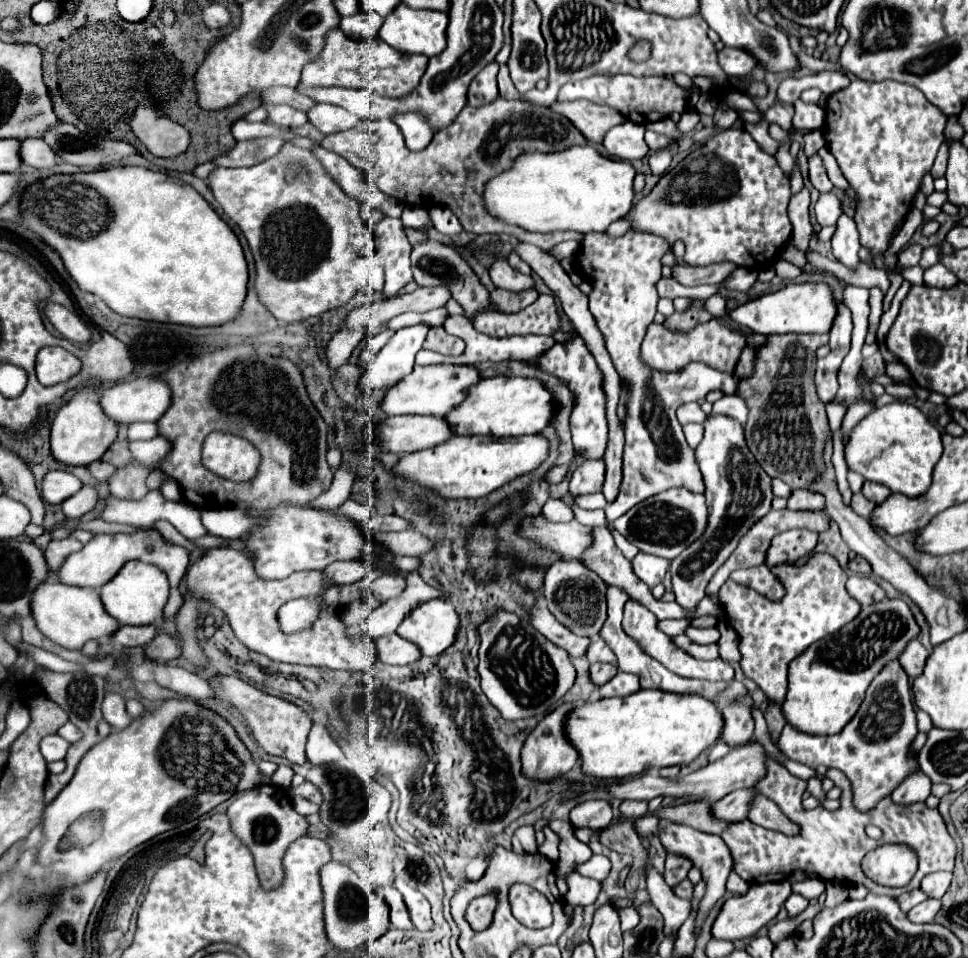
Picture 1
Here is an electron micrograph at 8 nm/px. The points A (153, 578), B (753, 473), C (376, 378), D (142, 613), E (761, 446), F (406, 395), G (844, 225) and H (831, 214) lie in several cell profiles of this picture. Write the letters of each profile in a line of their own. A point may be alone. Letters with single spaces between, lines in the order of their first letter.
A D
B
C
E
F
G
H

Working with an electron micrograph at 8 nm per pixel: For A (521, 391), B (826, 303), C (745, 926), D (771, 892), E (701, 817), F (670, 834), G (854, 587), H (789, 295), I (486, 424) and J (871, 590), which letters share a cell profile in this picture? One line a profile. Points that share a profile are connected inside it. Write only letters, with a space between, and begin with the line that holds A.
A I
B H
C D
E
F
G J

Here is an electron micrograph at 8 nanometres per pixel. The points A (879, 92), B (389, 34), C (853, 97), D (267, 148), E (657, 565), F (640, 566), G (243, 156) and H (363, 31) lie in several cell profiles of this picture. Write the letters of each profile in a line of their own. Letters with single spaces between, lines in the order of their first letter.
A C
B
D G
E F
H

